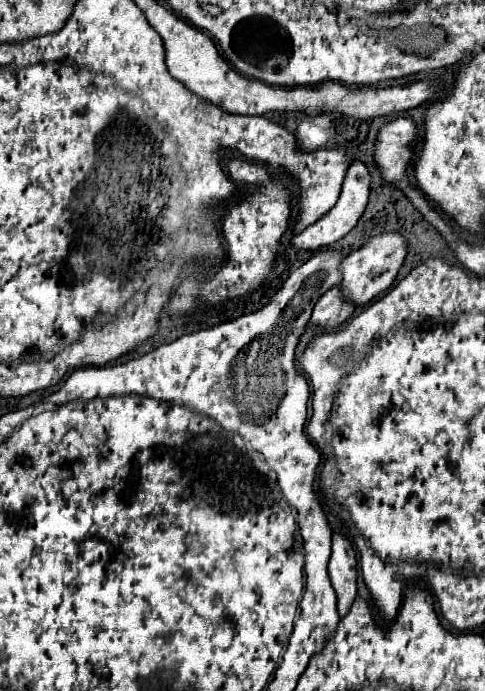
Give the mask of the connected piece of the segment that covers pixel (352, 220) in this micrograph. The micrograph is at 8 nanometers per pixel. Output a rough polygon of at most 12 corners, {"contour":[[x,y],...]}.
{"contour":[[361,160],[347,170],[337,204],[297,234],[295,248],[335,244],[365,212],[371,174]]}

